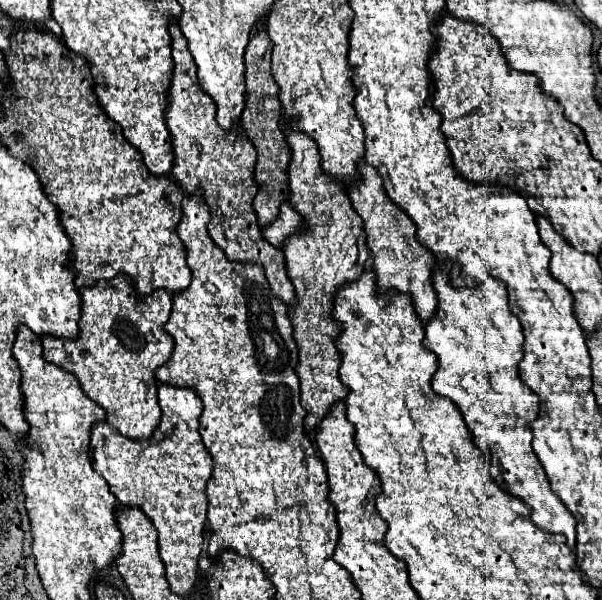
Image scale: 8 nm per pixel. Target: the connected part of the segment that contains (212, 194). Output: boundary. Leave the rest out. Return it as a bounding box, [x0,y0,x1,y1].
[166,20,294,302]

